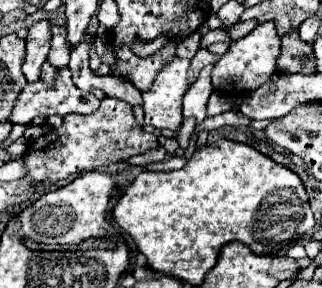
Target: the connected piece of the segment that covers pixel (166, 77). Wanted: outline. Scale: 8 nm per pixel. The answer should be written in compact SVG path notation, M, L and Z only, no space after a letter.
M176 57L160 71L152 87L142 93L146 123L164 131L178 131L182 123L182 97L188 91L190 61Z

